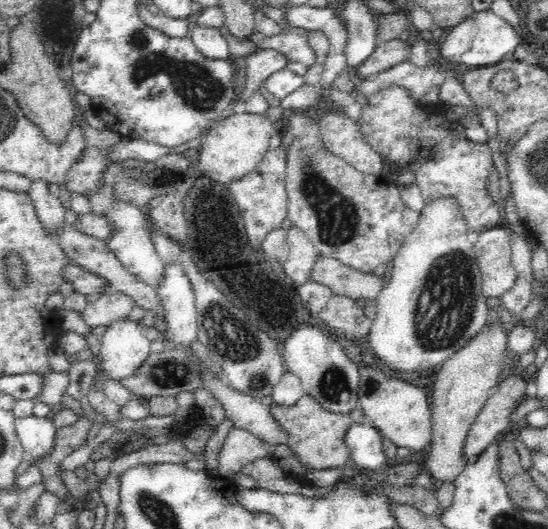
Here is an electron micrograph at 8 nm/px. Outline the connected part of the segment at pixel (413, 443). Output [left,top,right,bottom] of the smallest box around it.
[358,365,432,452]

